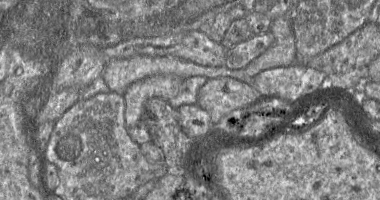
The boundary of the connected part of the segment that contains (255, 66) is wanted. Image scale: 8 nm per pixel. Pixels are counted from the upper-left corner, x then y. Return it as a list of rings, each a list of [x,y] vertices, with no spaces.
[[[278,17],[272,20],[269,31],[274,36],[274,43],[244,68],[250,77],[267,69],[287,67],[296,63],[295,37],[291,19]]]

